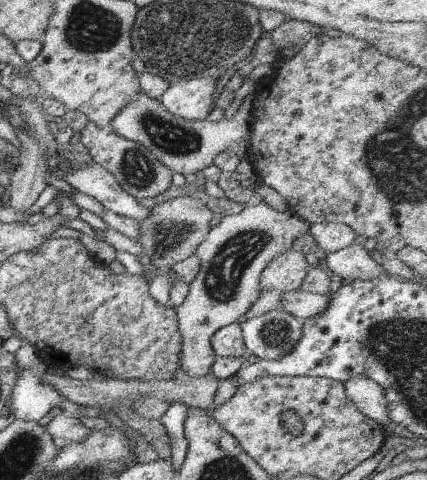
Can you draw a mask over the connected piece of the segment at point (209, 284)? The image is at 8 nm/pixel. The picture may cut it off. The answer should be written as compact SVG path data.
M255 196L239 213L226 215L217 225L212 225L195 249L199 270L188 285L184 301L175 308L177 330L181 335L178 367L184 379L201 378L210 373L214 355L209 339L214 331L237 321L253 305L261 290L261 271L275 257L286 253L292 241L309 226L290 211L275 211Z

